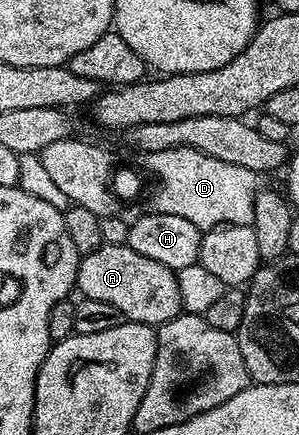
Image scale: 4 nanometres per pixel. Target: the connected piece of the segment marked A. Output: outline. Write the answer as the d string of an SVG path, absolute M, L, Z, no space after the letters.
M103 244L92 254L81 257L76 288L87 300L116 306L123 318L136 324L157 326L176 318L183 311L174 269L160 266L160 262L152 262L152 258L144 258L144 254L136 254L136 250L127 248L125 244Z

